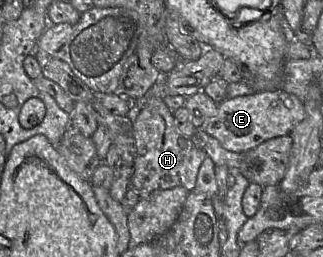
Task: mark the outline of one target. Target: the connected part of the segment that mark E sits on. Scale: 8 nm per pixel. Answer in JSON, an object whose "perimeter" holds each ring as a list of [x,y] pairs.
{"perimeter":[[[278,89],[226,98],[218,105],[217,113],[199,128],[217,139],[225,149],[244,153],[271,138],[290,135],[292,129],[305,116],[306,112],[301,100],[294,94]]]}

